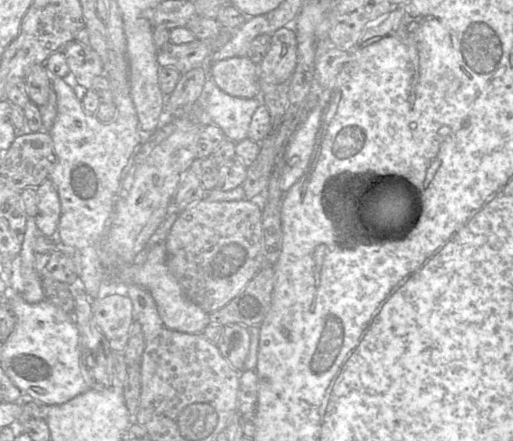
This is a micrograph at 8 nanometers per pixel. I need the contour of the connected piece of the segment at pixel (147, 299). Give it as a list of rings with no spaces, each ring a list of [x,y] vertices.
[[[135,284],[128,286],[127,295],[132,301],[134,320],[140,323],[148,343],[164,328],[156,302],[148,290]]]

